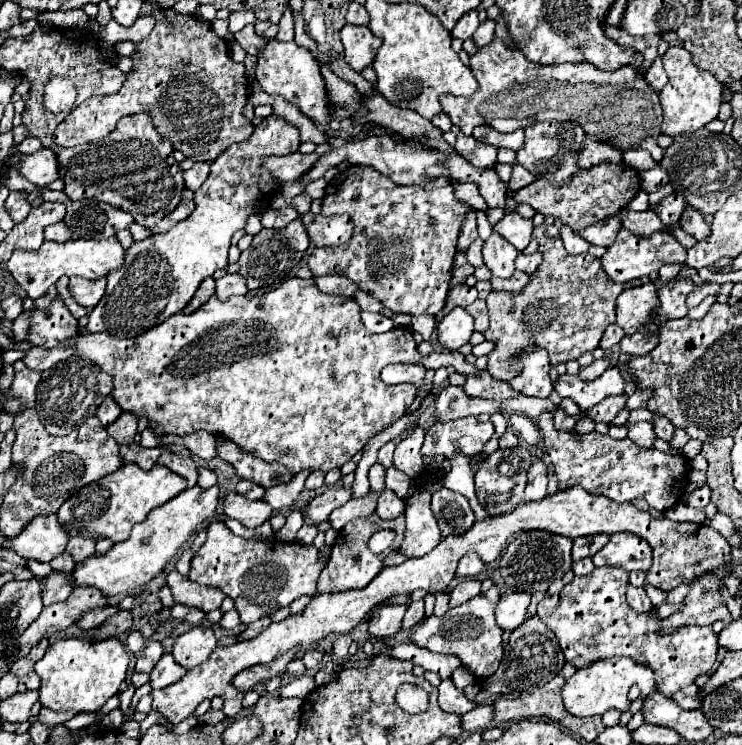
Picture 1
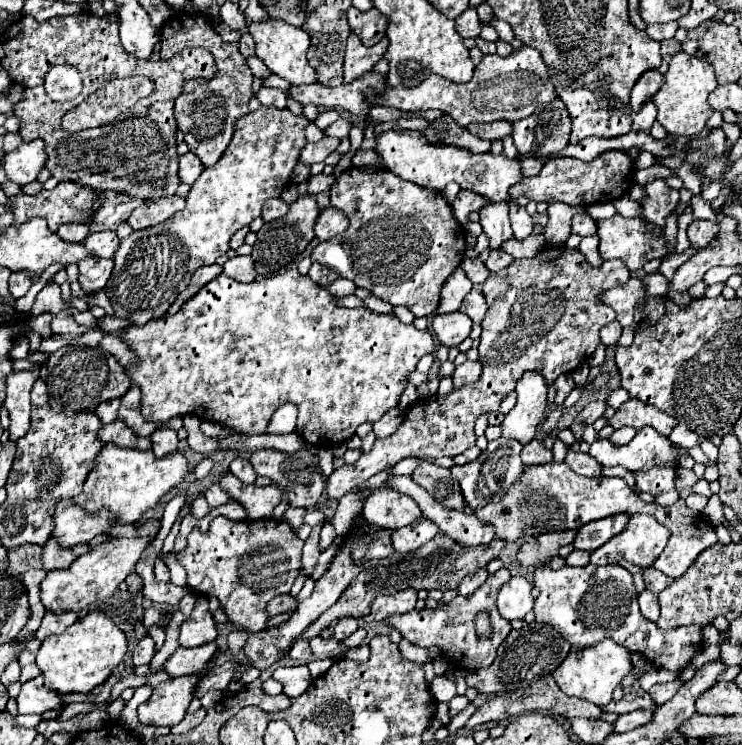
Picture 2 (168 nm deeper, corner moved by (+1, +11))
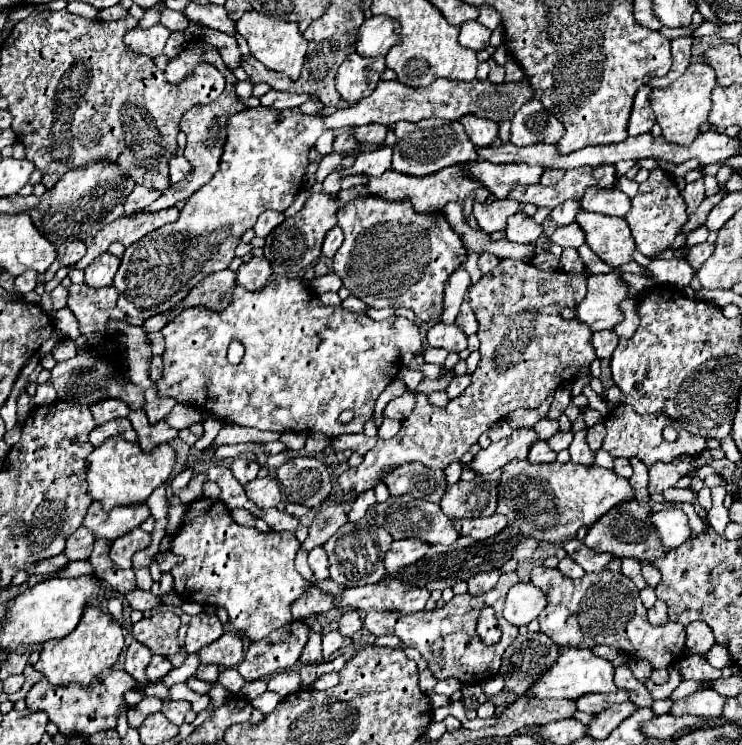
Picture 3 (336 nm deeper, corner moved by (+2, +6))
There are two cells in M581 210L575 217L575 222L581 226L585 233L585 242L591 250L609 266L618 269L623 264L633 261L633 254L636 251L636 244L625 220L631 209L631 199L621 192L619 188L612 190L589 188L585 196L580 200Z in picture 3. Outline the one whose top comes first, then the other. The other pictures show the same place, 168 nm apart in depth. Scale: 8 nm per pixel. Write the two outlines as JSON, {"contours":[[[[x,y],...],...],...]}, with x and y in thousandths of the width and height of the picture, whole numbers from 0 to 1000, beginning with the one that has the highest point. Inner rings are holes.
{"contours":[[[[794,252],[782,268],[784,282],[844,293],[850,281],[850,267],[834,252],[825,255]]],[[[780,282],[775,298],[788,313],[788,325],[821,357],[833,361],[853,350],[857,328],[842,293]]]]}

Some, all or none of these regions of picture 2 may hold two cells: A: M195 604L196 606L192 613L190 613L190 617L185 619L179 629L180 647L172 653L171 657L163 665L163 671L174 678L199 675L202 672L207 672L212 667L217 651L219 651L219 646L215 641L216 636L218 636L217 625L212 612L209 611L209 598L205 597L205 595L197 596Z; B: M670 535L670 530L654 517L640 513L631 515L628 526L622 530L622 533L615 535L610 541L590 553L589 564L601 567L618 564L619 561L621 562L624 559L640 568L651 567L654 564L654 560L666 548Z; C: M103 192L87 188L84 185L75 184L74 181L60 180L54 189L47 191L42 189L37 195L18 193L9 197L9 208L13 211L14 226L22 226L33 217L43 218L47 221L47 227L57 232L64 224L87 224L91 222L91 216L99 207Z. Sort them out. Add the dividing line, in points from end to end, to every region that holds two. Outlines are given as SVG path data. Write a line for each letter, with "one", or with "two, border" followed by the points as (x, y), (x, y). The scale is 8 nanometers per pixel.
A: two, border (214, 641), (212, 640), (193, 647), (180, 646)
B: one
C: one

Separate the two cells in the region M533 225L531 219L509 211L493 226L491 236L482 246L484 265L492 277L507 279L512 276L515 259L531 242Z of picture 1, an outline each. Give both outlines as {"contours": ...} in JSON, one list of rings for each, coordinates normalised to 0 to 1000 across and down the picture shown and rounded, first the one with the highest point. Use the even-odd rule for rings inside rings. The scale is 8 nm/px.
{"contours":[[[[686,283],[664,303],[664,310],[704,340],[705,334],[716,325],[718,302],[716,294],[701,290],[697,283]]],[[[667,310],[656,318],[650,330],[652,356],[660,362],[663,372],[683,374],[694,365],[694,348],[701,338],[683,325],[681,319],[671,317]]]]}

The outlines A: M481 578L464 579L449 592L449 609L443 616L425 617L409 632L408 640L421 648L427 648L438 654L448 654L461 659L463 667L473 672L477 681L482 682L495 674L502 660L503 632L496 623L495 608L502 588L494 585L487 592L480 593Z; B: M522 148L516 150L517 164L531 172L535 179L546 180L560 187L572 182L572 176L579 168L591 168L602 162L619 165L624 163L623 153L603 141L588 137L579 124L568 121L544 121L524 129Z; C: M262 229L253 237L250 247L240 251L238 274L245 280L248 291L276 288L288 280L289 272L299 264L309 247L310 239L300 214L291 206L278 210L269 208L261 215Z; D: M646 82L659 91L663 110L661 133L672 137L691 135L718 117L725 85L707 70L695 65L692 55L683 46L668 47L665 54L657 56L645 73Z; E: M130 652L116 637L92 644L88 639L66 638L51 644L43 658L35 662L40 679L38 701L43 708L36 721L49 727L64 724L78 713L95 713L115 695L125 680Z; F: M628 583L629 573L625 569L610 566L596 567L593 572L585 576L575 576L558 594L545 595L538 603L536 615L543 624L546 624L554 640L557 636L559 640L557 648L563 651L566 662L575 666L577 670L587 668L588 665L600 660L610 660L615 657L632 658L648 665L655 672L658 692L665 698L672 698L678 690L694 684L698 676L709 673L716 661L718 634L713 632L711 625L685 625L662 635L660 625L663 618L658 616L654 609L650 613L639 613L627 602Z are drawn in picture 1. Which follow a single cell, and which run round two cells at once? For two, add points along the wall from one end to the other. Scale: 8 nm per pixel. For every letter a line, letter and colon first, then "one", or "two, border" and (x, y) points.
A: two, border (480, 593), (462, 604), (449, 608)
B: two, border (587, 136), (576, 160), (580, 167)
C: two, border (299, 218), (296, 217), (282, 228), (262, 228)
D: two, border (662, 57), (667, 80), (660, 91)
E: two, border (43, 708), (48, 707), (55, 711), (79, 712)
F: one

